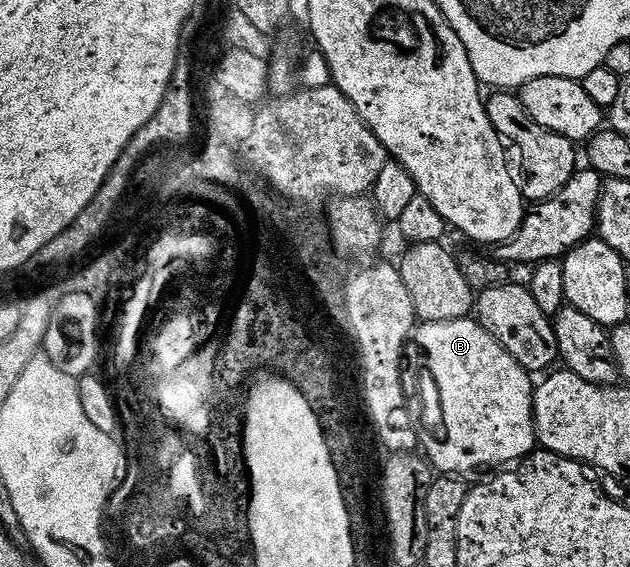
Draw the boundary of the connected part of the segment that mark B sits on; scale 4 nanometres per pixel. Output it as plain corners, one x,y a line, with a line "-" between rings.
475,318
417,322
408,334
406,359
416,370
424,423
440,427
440,439
433,441
430,454
437,472
468,477
471,471
495,463
512,465
533,454
538,443
532,414
534,383

